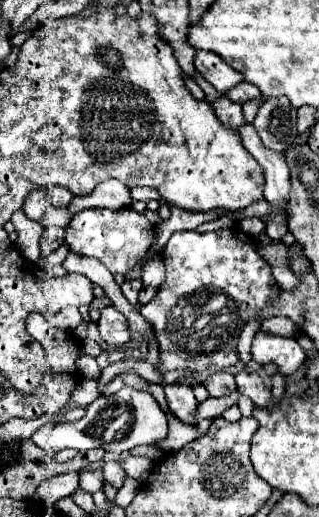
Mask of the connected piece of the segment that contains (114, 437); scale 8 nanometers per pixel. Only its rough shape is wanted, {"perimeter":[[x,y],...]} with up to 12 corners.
{"perimeter":[[146,390],[100,396],[78,422],[48,422],[32,442],[48,452],[124,454],[168,436]]}

